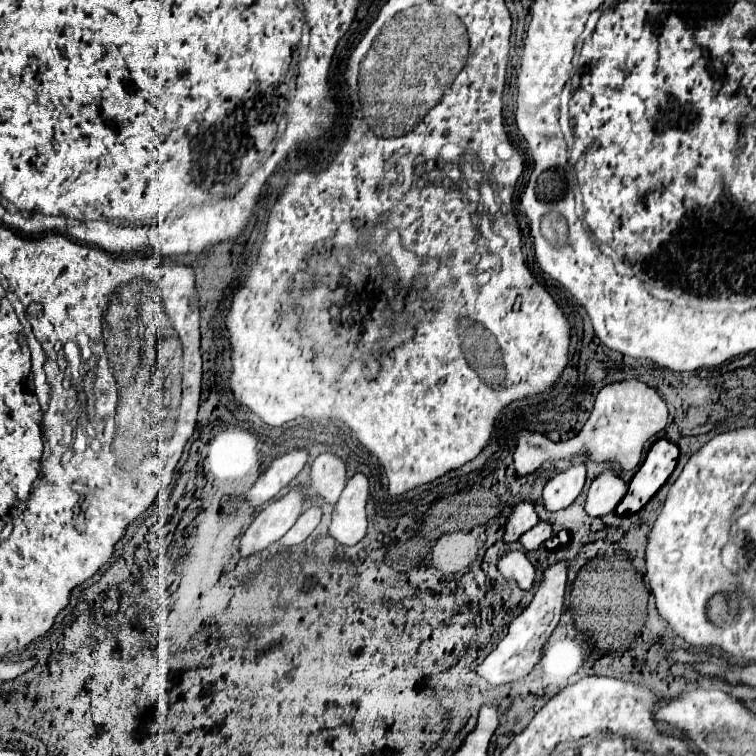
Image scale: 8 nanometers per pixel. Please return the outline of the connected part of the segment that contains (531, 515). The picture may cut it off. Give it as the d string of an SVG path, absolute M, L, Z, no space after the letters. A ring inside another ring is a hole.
M531 499L519 501L507 517L503 541L505 543L517 541L521 537L521 533L525 533L533 525L537 525L537 521L539 521L539 517L537 517L537 511L535 511L535 501L531 501Z

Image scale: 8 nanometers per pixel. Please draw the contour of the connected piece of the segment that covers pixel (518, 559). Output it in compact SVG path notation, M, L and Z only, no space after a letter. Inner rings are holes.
M519 549L507 551L499 555L497 559L497 569L507 581L517 581L521 589L531 589L533 577L535 577L535 567L527 559L527 555Z

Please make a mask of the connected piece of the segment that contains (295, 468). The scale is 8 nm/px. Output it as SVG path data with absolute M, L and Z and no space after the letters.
M295 447L279 457L275 457L267 471L263 471L257 483L245 493L251 507L263 505L273 499L283 487L291 483L291 479L303 469L309 459L309 451L305 447Z

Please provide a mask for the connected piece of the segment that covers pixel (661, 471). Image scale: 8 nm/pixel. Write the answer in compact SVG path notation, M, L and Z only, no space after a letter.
M657 439L651 445L643 465L637 469L635 477L631 479L629 491L617 505L615 513L627 515L627 513L639 511L669 479L669 475L677 465L677 457L679 457L679 447L673 441Z

